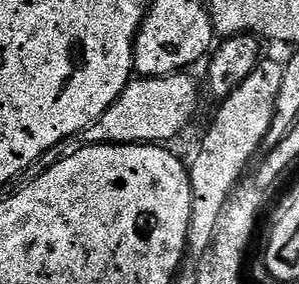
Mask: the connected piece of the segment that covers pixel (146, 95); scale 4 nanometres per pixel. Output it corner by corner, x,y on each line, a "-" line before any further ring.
190,73
168,74
166,78
143,78
134,77
131,89
121,101
117,102
109,113
105,114
104,121
93,127
85,140
128,140
138,137
168,137
169,134
177,133
185,123
193,124
190,117
196,104
196,87
190,82

